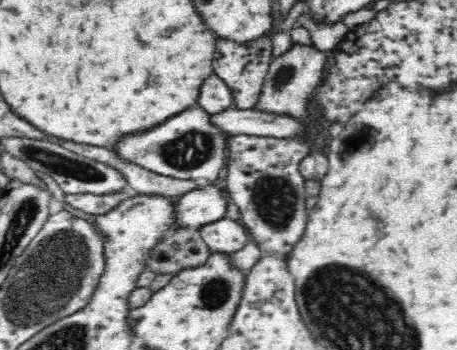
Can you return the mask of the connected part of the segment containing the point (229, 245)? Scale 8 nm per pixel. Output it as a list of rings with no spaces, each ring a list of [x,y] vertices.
[[[223,217],[198,229],[212,252],[231,255],[241,250],[250,240],[242,223],[231,218]]]

